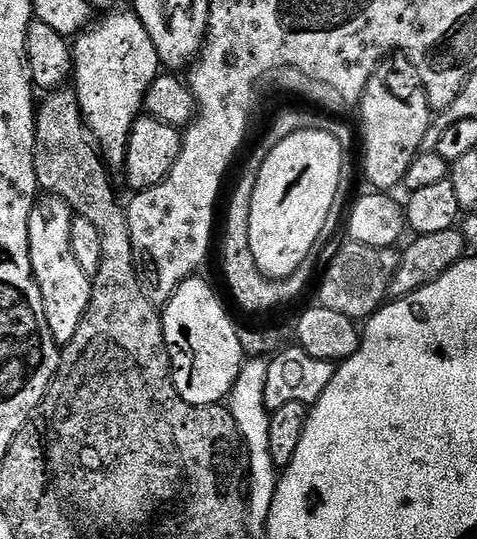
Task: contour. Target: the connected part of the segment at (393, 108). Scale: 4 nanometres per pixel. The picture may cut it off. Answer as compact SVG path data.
M389 57L383 59L379 63L378 67L375 69L375 72L372 73L371 80L368 81L367 88L364 89L363 97L360 102L360 109L362 109L362 135L360 131L360 151L362 147L362 159L360 155L360 167L366 170L366 179L371 183L373 190L378 193L390 193L395 189L393 187L401 188L406 181L406 174L408 173L408 165L412 165L412 161L420 154L422 151L422 138L424 133L428 133L432 122L432 108L428 97L426 96L426 89L422 86L422 79L417 75L417 70L414 67L414 64L410 62L409 59L405 57Z

